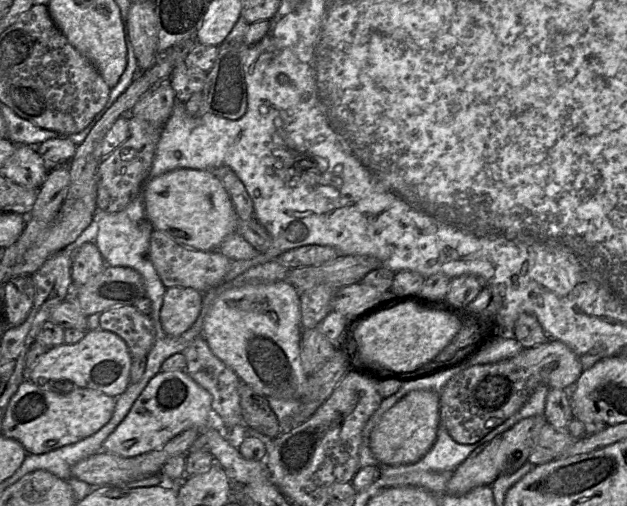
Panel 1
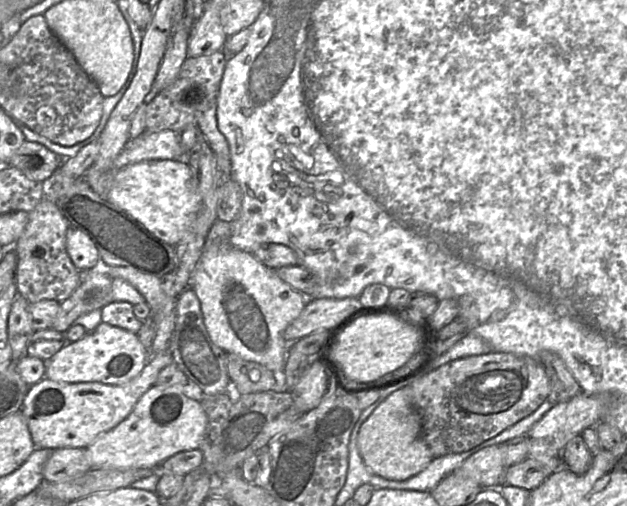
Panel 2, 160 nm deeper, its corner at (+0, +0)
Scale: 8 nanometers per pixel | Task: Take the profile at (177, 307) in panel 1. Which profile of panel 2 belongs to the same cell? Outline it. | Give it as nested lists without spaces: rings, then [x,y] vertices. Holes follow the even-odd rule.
[[[171,345],[148,361],[142,371],[124,385],[99,382],[66,383],[44,377],[31,385],[21,412],[36,448],[88,448],[96,439],[117,426],[132,411],[138,400],[156,383],[159,372],[173,362]]]

